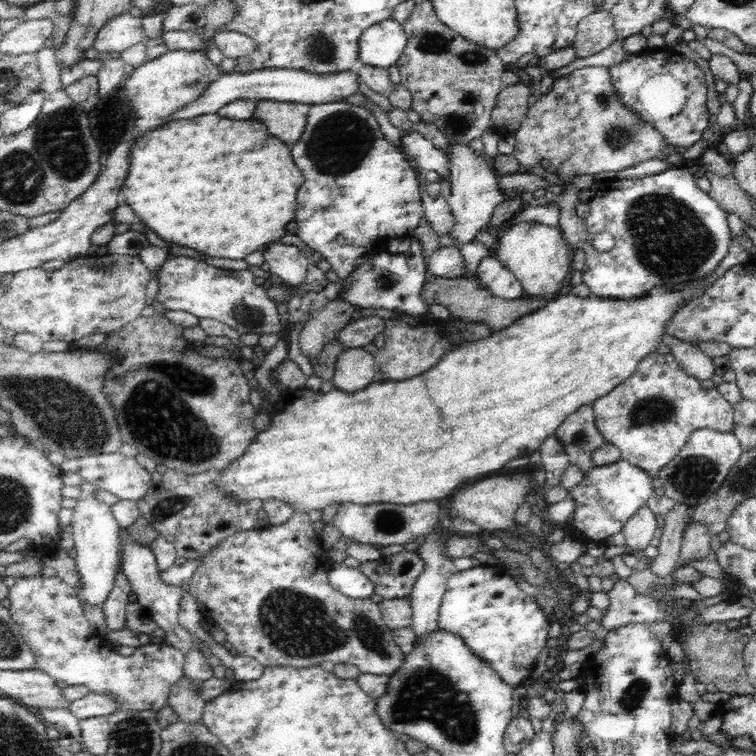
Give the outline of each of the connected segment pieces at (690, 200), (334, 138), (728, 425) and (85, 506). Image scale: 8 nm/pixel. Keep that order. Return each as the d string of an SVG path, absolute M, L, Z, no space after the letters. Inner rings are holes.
M679 163L665 171L650 176L644 176L643 178L635 177L628 180L615 179L608 188L596 190L594 196L588 201L590 205L590 214L588 214L588 218L585 219L587 225L587 240L583 247L586 252L586 260L583 268L582 283L590 289L591 295L600 298L610 298L612 300L636 301L638 298L644 298L644 296L648 295L650 290L655 287L666 287L666 289L670 289L676 286L688 286L691 283L696 283L699 279L708 278L715 270L716 266L720 264L720 261L728 254L728 243L733 236L728 227L727 212L720 208L719 203L717 203L708 192L698 187L696 176L697 173L695 173L694 170L686 164ZM602 232L612 234L614 241L616 241L614 248L606 253L596 251L596 248L593 246L594 238Z
M345 101L310 105L305 131L301 134L300 140L292 146L292 158L296 158L296 164L300 166L300 170L304 170L304 178L306 178L304 186L300 188L300 198L298 198L298 208L296 208L296 217L294 218L296 220L296 228L298 228L296 236L308 248L324 256L324 260L330 263L331 270L338 274L339 281L344 281L355 270L354 262L357 258L376 255L379 252L385 251L390 241L412 235L412 232L416 230L425 216L422 196L420 195L418 171L404 159L404 155L400 153L398 147L386 141L378 121L364 107Z
M672 354L642 356L635 371L611 391L591 402L597 430L617 446L621 458L655 478L674 460L695 430L733 430L733 407L717 387L704 389L686 374Z
M83 495L77 500L73 507L71 525L77 551L75 566L78 571L78 581L80 581L77 594L82 602L102 606L114 586L114 579L119 569L121 526L114 518L111 506L96 500L92 495Z

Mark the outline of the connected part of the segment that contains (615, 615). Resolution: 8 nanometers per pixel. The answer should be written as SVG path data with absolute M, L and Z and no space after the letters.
M622 556L614 557L612 561L615 563L615 573L619 578L607 592L609 607L601 618L604 632L628 624L652 624L659 618L656 602L649 596L637 593L634 586L626 581L626 577L632 574L633 570L627 568Z

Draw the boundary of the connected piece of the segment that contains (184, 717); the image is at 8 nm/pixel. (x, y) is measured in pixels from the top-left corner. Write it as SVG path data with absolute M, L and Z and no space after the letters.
M182 675L169 690L168 707L172 708L182 723L200 723L206 700L199 694L199 682Z

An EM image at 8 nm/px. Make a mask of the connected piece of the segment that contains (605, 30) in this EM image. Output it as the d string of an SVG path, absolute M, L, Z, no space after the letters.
M598 10L582 18L577 26L573 49L577 58L588 58L604 48L608 48L617 39L610 12Z

